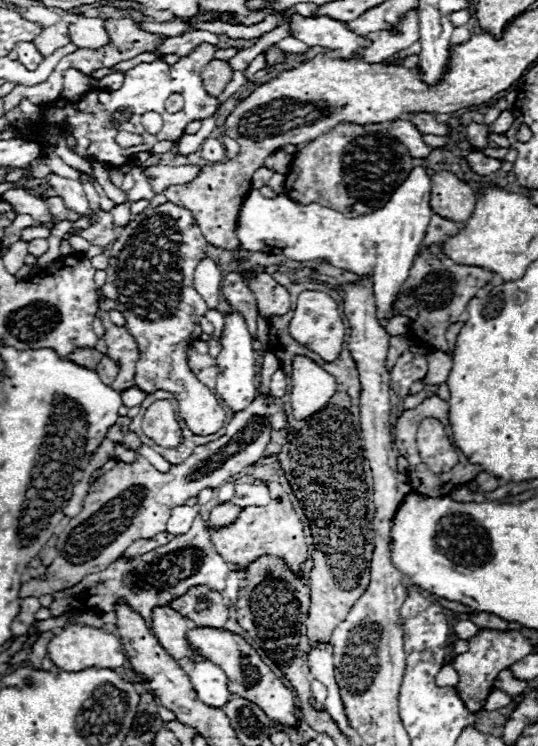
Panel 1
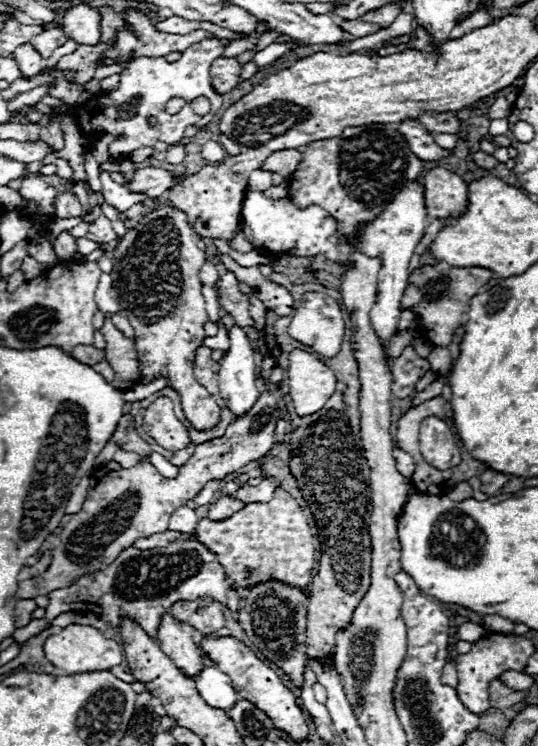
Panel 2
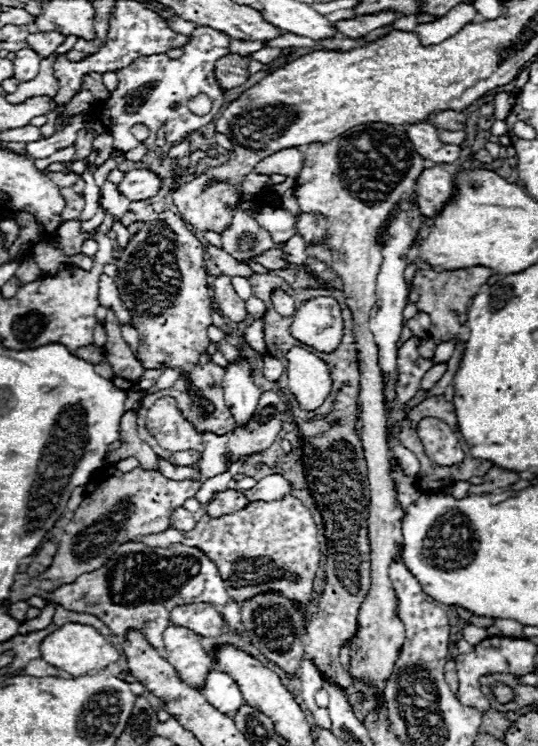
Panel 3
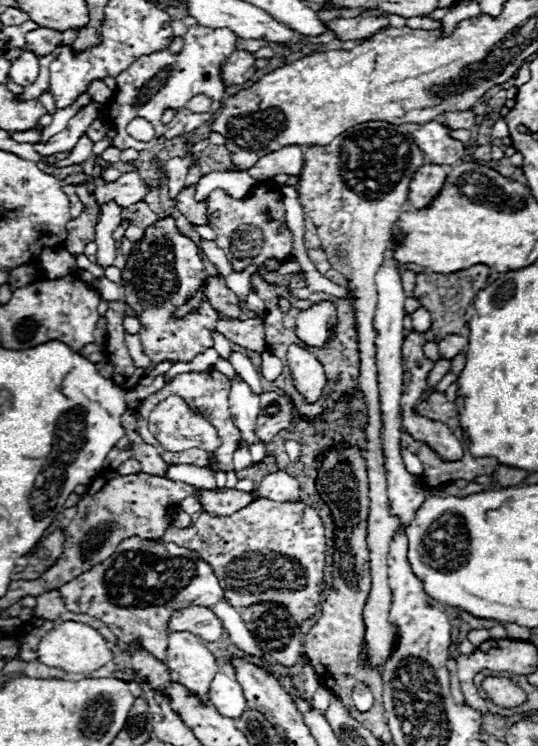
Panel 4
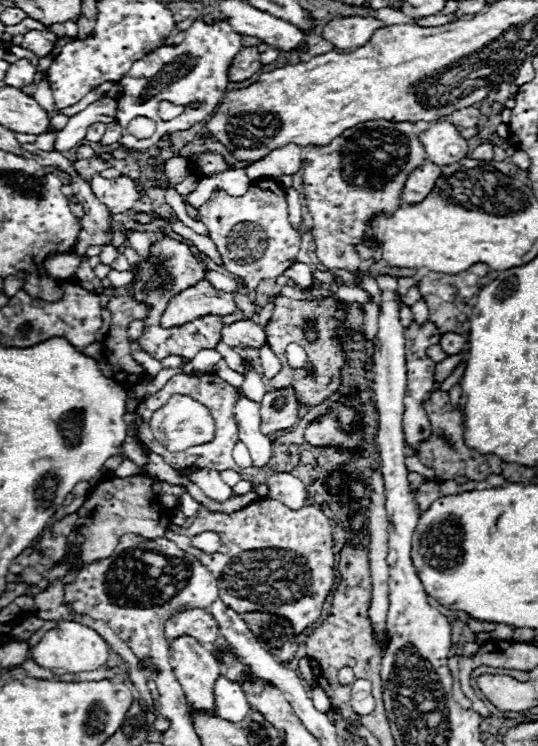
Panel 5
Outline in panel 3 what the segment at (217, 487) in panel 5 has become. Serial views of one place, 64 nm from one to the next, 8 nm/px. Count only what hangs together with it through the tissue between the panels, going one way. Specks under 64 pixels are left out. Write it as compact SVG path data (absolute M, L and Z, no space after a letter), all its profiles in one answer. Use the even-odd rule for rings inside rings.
M160 458L158 460L160 464L158 464L158 470L160 470L160 474L162 476L166 476L166 478L170 478L170 480L184 480L184 478L194 478L198 472L194 472L192 468L184 468L184 466L174 466L174 464L170 464L168 460L164 460L164 458Z

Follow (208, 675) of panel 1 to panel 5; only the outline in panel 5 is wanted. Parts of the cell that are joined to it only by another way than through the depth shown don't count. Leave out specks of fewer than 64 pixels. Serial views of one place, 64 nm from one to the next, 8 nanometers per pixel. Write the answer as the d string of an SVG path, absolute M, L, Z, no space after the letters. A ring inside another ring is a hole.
M218 676L214 682L214 704L220 718L230 722L240 722L250 714L250 704L246 694L238 682L228 680L226 676Z

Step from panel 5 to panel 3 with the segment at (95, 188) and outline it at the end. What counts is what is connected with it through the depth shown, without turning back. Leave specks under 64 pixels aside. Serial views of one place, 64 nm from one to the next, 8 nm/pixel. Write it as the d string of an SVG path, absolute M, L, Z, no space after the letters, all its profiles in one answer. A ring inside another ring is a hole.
M108 132L94 137L92 147L93 150L97 150L99 152L94 163L97 167L101 166L101 164L110 158L110 154L113 150L113 140L113 137L111 134L108 134ZM142 168L142 170L130 170L124 174L124 180L118 184L120 192L132 200L148 200L152 196L158 194L158 190L162 188L162 176L158 176L156 172Z

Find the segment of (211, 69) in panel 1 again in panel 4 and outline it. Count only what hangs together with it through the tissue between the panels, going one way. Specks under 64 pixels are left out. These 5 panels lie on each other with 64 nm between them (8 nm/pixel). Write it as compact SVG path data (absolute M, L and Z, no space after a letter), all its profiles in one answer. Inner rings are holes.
M236 50L234 54L230 54L230 58L226 58L226 62L222 62L222 82L224 86L234 86L234 84L244 84L246 80L252 78L254 70L254 54Z

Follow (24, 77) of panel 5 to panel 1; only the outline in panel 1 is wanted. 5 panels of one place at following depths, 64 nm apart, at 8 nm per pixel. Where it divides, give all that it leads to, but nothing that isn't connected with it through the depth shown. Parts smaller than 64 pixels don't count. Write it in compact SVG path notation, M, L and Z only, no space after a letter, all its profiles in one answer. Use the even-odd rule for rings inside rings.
M18 42L18 46L14 50L18 54L18 62L22 62L28 70L34 70L44 60L32 42Z

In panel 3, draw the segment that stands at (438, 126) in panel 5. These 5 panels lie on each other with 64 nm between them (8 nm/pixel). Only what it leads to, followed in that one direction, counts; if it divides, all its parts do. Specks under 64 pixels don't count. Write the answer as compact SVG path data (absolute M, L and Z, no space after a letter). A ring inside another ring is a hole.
M428 122L406 124L406 136L410 138L410 142L414 142L414 150L418 150L422 158L434 164L450 164L460 158L460 146L442 144L438 140L438 130Z

